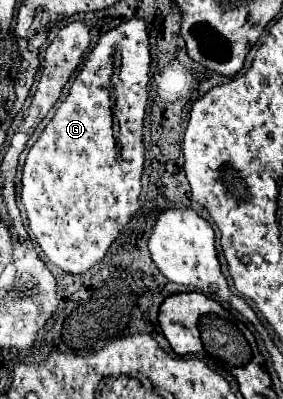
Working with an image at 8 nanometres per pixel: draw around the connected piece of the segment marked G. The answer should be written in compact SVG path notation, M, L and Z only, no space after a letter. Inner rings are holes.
M133 18L131 26L119 26L119 34L104 34L100 36L97 44L88 54L84 68L77 75L75 81L69 89L69 94L62 105L56 109L52 121L48 123L48 127L40 133L38 141L30 147L28 155L26 155L26 163L22 169L22 201L28 213L28 225L30 225L30 233L36 237L40 249L46 253L46 257L58 265L60 269L64 269L66 273L74 273L74 275L84 275L86 271L90 271L96 263L100 263L104 259L104 255L108 253L110 245L118 239L118 235L122 233L122 229L126 229L126 225L130 223L130 219L136 215L136 211L140 209L140 191L142 191L142 177L144 168L144 117L146 117L146 105L148 105L148 81L150 81L150 41L146 29L146 23L140 18Z

